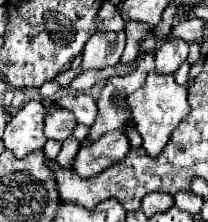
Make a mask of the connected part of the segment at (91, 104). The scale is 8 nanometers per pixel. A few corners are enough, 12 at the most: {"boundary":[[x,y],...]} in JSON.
{"boundary":[[64,95],[46,99],[56,105],[76,115],[78,123],[92,125],[98,109],[92,95]]}

